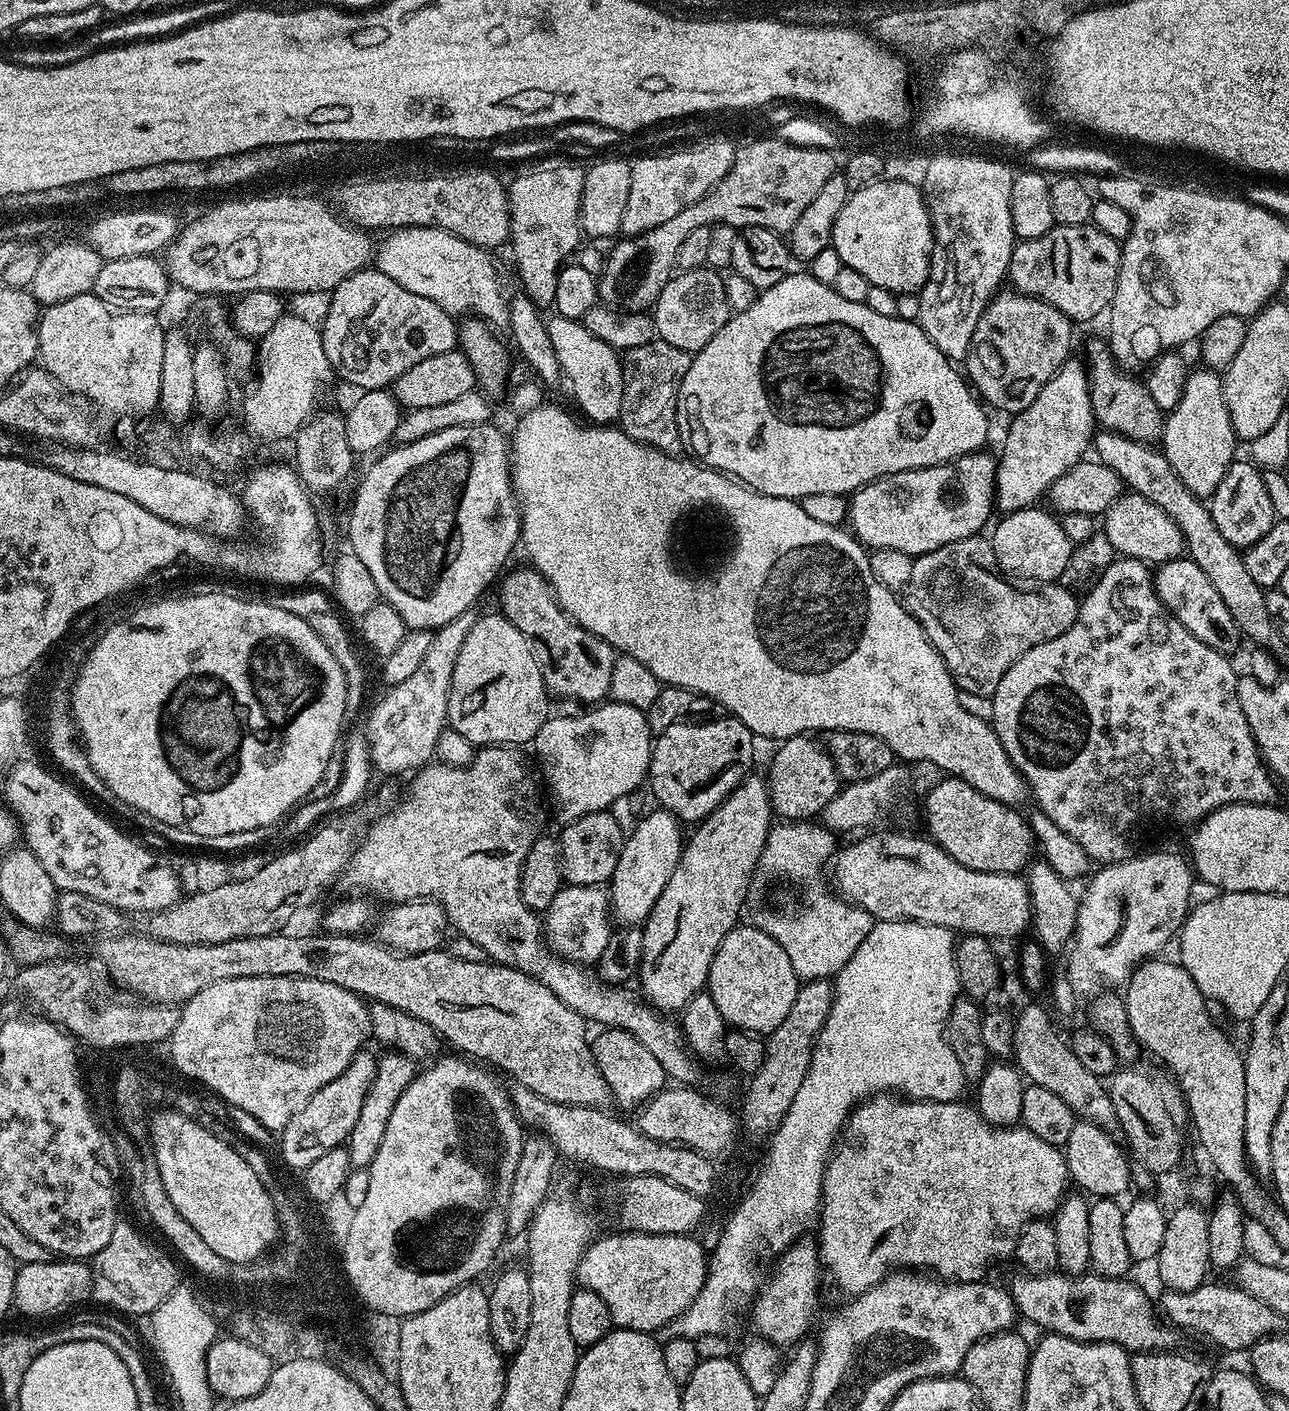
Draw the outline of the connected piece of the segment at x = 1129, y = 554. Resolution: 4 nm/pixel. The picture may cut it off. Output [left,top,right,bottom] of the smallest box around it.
[1102,491,1185,566]

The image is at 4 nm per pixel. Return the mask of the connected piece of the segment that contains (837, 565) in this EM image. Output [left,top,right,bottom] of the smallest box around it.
[510,402,1029,806]

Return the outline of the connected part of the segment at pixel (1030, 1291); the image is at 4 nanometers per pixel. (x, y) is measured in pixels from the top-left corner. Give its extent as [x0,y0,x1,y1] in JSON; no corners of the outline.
[1010,1270,1182,1354]

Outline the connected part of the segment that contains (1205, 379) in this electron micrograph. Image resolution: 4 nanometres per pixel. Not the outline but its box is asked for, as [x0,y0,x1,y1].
[1162,368,1238,498]

